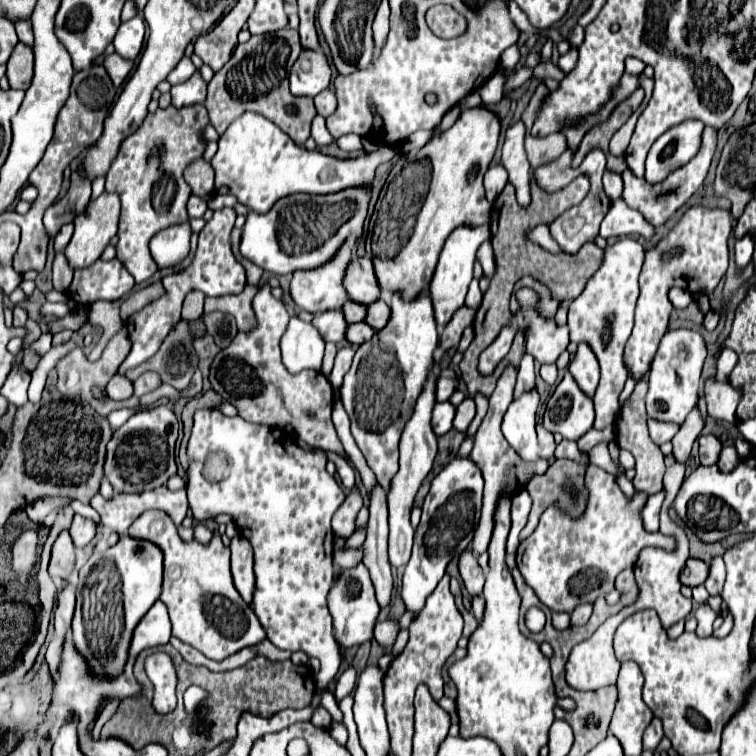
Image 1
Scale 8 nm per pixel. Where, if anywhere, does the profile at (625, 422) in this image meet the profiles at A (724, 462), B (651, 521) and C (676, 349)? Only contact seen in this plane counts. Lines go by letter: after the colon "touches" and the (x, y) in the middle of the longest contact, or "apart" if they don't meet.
A: apart
B: touches (654, 493)
C: touches (644, 399)

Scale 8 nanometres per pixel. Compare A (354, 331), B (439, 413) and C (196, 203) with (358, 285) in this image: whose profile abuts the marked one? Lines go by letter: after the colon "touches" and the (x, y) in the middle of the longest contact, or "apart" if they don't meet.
A: apart
B: apart
C: apart

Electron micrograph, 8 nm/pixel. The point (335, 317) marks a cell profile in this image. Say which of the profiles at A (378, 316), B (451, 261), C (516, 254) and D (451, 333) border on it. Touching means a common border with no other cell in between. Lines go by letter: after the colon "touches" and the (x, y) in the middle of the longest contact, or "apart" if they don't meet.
A: apart
B: apart
C: apart
D: apart

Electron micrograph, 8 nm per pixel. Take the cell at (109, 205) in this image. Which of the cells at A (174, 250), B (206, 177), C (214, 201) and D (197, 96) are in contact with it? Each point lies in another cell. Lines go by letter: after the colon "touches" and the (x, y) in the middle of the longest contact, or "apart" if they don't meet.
A: apart
B: apart
C: apart
D: apart

